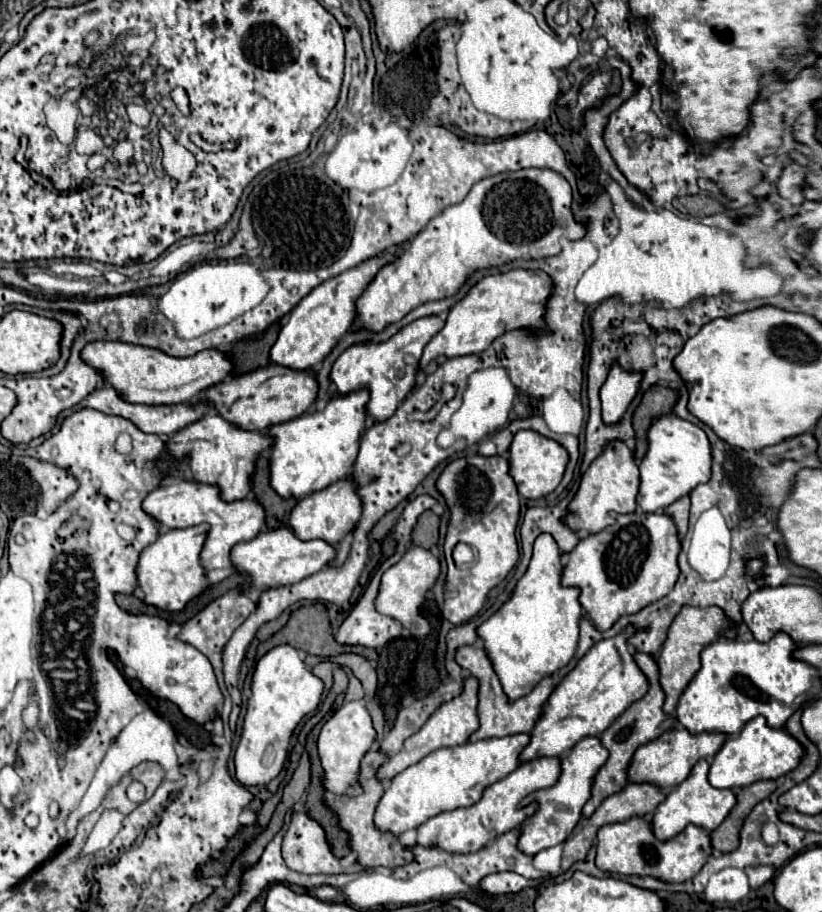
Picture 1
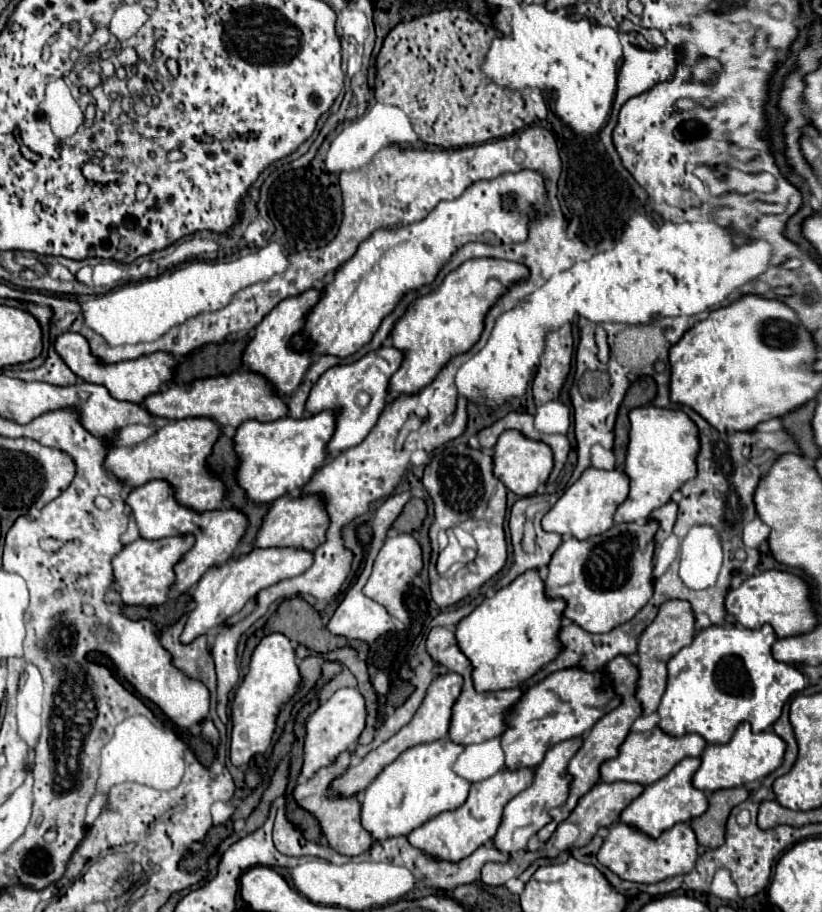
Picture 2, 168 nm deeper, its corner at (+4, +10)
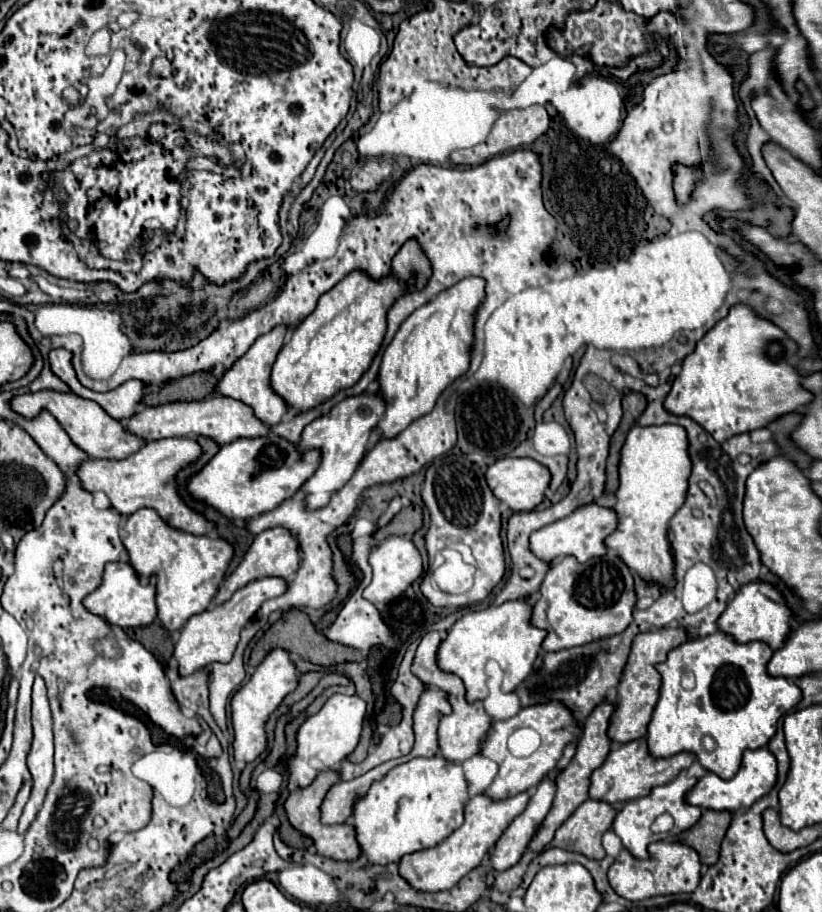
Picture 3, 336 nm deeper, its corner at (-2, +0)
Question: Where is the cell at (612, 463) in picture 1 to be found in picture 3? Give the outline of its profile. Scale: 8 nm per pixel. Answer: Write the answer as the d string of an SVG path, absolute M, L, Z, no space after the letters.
M587 503L583 507L577 507L571 515L565 519L559 519L557 523L551 523L547 527L541 527L531 535L531 551L543 559L543 561L557 561L565 555L577 557L579 563L585 563L591 557L603 557L607 553L605 539L617 529L617 513L613 509L597 507L595 503Z

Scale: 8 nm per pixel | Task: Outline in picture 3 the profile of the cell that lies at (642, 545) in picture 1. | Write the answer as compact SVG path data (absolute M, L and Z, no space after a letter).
M609 551L601 559L589 559L585 565L577 563L577 559L561 559L549 569L539 591L541 599L533 607L531 623L547 631L543 643L545 651L569 649L619 635L633 621L637 603L633 573L615 551Z

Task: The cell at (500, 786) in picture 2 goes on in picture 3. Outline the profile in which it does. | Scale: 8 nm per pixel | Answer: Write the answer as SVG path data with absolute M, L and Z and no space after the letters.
M527 791L501 801L491 799L487 795L473 795L465 805L465 823L435 847L401 857L399 873L417 891L443 891L455 887L469 871L481 865L483 857L489 853L489 849L495 847L497 839L503 835L507 825L527 807L527 801L529 801Z

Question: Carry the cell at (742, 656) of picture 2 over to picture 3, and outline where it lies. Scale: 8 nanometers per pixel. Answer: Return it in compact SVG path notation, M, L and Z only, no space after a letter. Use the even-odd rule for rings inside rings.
M717 631L703 639L691 639L667 655L665 663L657 665L661 673L661 697L655 705L653 719L651 719L651 739L647 733L649 751L653 757L671 757L681 751L691 751L697 755L699 763L707 769L717 773L721 779L731 779L741 765L741 751L745 749L761 749L763 745L773 739L777 731L777 721L793 709L803 693L801 689L785 679L785 677L771 677L767 673L767 663L773 655L773 649L763 641L749 641L737 643L731 635ZM711 735L715 739L715 749L703 749L703 737Z

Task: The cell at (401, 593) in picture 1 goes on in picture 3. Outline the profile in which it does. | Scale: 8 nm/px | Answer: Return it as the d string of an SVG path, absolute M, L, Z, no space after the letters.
M389 537L383 543L379 543L371 555L369 555L369 563L373 567L373 581L371 585L363 591L363 597L367 601L378 607L389 606L389 603L399 598L401 593L405 593L405 589L419 579L419 575L423 573L423 565L421 565L421 555L417 551L417 547L413 545L411 539L405 537Z

